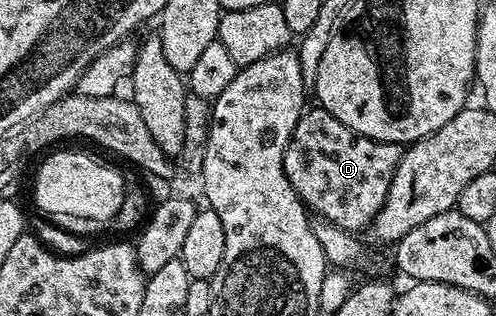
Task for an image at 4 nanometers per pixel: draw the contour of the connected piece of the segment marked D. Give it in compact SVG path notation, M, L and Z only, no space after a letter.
M313 109L303 112L288 140L282 161L288 184L292 184L307 211L344 230L365 231L388 196L390 181L392 176L396 176L396 168L402 159L403 147L396 142L360 136L352 132L352 128L340 124L340 120L328 111Z

